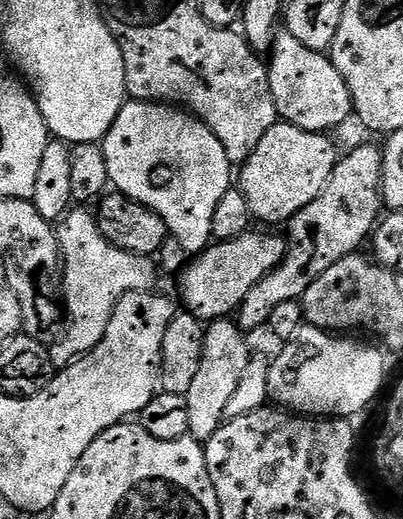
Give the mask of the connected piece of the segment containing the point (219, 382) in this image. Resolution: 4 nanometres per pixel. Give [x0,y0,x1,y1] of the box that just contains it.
[186,320,254,444]

